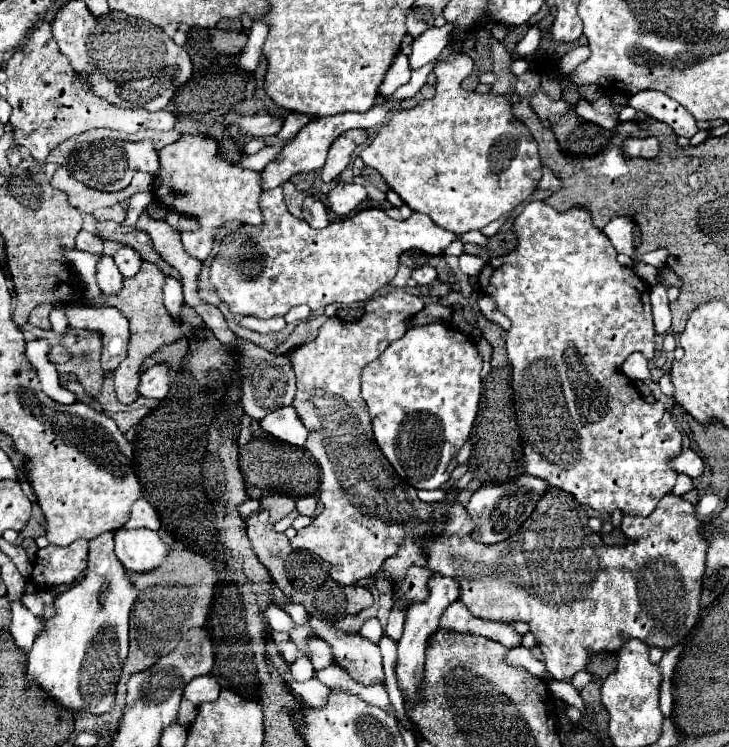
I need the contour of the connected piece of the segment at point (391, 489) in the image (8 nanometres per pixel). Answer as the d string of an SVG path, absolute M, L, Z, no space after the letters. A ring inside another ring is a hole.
M397 288L385 296L371 300L365 314L357 322L329 320L321 326L319 336L291 350L291 364L297 376L295 410L309 428L305 448L311 452L321 468L321 494L323 510L313 522L297 532L291 540L293 548L309 550L331 564L331 578L341 586L351 586L357 580L373 576L381 562L399 552L403 538L415 536L427 546L427 568L443 576L451 576L461 586L461 600L479 618L487 620L523 620L537 638L537 646L545 656L549 674L555 680L569 682L571 676L585 668L593 652L617 652L625 638L639 638L647 644L669 648L681 642L699 618L701 576L705 568L707 540L697 532L699 520L695 506L679 496L667 496L645 518L623 516L621 532L631 540L625 548L607 546L597 532L587 526L587 510L577 498L565 490L549 488L537 502L533 516L505 542L487 546L471 540L471 520L461 502L435 502L427 504L417 498L417 490L399 478L387 462L373 438L371 418L365 400L359 392L361 368L373 362L391 342L405 334L405 320L423 310L423 300ZM443 524L441 534L435 528Z

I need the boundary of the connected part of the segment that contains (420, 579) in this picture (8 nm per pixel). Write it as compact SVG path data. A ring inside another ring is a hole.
M411 566L403 578L403 582L393 588L397 590L397 594L393 594L393 598L397 596L405 596L411 602L423 602L427 600L427 580L431 580L431 572L427 568L419 568L419 566Z

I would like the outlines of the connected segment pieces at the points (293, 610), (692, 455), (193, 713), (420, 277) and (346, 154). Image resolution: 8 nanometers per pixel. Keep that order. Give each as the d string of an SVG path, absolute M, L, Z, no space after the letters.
M289 604L289 606L283 606L283 608L285 608L285 612L289 612L289 616L293 618L295 624L307 624L307 618L311 618L311 616L305 612L305 608L299 606L299 604Z
M682 448L681 454L673 462L673 468L677 472L683 472L690 478L697 478L703 474L706 468L705 459L701 458L692 448Z
M181 700L181 708L179 708L179 714L177 714L177 722L183 724L185 728L189 728L193 724L193 720L197 718L197 708L189 702L189 700Z
M419 266L419 268L413 268L413 270L411 270L411 278L413 278L419 286L423 286L423 284L431 284L431 282L437 278L437 272L435 272L435 268L431 268L431 266Z
M351 129L346 131L345 134L341 134L341 136L331 144L327 162L325 162L325 166L321 168L321 180L323 180L323 182L335 180L335 178L347 168L353 150L355 150L357 146L365 143L367 137L367 133L363 129Z

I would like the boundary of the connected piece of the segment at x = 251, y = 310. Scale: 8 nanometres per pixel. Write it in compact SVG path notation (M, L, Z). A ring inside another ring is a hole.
M281 188L261 192L259 206L263 212L263 226L243 224L231 234L231 238L225 236L221 242L221 248L225 250L213 258L209 270L211 288L225 302L227 310L239 316L243 314L243 316L255 316L265 320L273 316L285 316L291 308L303 304L309 306L311 310L318 310L330 304L349 306L353 302L369 300L381 286L393 280L393 276L397 274L399 256L405 250L421 248L427 254L441 254L455 240L453 232L435 226L435 222L431 222L427 214L413 212L407 220L399 222L389 218L381 208L365 208L351 218L345 218L341 222L331 222L327 228L317 230L311 228L305 220L295 218L287 210Z

